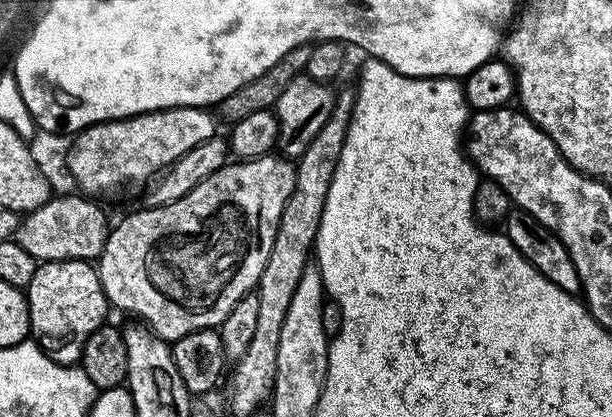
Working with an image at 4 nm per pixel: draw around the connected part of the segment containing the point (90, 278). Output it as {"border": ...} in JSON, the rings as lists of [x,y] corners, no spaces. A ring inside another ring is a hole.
{"border":[[[48,260],[39,263],[36,274],[32,274],[32,282],[24,291],[30,307],[30,330],[38,347],[58,364],[77,365],[82,358],[84,342],[108,320],[108,301],[97,267],[89,260]]]}

